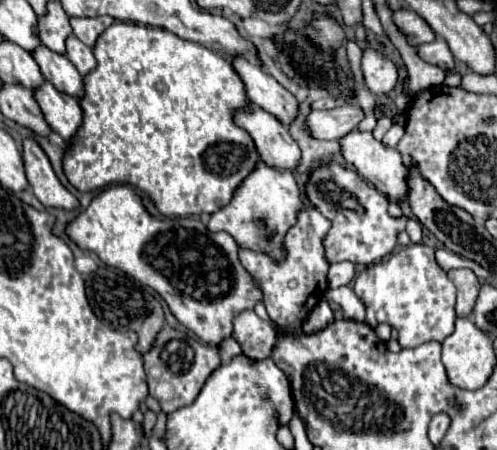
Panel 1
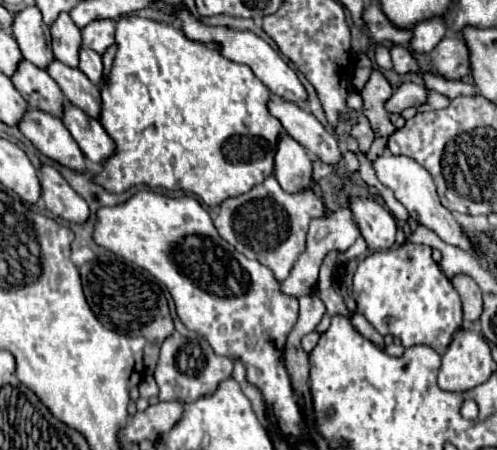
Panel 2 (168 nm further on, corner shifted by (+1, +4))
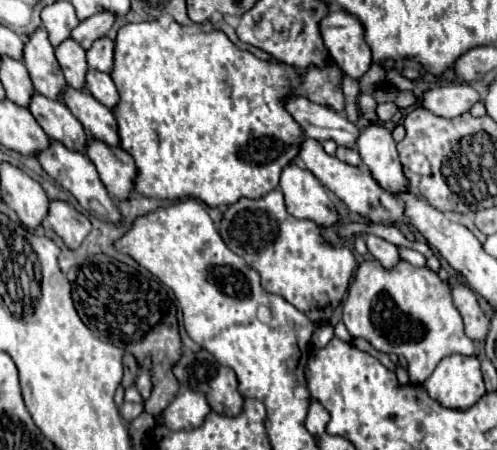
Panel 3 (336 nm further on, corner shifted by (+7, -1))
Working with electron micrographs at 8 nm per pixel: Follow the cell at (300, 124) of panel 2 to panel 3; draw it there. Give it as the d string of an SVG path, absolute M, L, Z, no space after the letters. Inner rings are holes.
M302 135L300 153L298 155L304 161L304 165L316 175L316 179L326 189L330 189L336 197L340 197L348 205L348 209L364 215L366 219L370 219L374 223L386 223L386 225L392 225L398 217L402 217L404 207L396 201L394 193L388 193L384 187L380 187L380 183L370 175L370 171L362 171L360 167L348 165L348 163L336 159L334 155L328 155L318 139Z

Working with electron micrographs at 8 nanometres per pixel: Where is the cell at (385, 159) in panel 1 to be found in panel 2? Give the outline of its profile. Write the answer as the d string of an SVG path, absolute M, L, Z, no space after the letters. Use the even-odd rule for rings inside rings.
M382 154L376 162L374 162L374 170L376 170L376 176L378 180L392 190L394 198L410 212L412 218L416 218L418 222L422 222L426 228L434 230L446 244L452 244L452 246L458 246L462 250L474 250L474 242L470 242L470 238L464 236L464 230L462 226L454 220L452 212L446 210L442 204L440 204L440 198L436 194L436 186L434 186L434 180L430 178L428 170L424 170L422 166L418 166L412 158L406 158L406 156L386 156Z

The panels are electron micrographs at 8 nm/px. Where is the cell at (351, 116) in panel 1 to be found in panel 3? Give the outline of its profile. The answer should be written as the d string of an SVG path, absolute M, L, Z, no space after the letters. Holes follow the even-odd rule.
M452 83L436 89L426 89L418 99L420 107L440 117L462 115L476 101L480 101L480 95L468 83Z

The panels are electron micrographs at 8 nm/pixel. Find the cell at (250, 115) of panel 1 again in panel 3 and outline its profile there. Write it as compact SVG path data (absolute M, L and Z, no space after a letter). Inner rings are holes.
M288 163L282 169L280 189L290 215L298 219L312 219L320 227L332 227L338 223L338 213L330 193L308 169Z

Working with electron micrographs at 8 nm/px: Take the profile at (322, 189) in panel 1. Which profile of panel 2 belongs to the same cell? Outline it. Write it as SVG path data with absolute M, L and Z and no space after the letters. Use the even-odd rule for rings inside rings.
M374 200L350 202L352 214L370 250L388 250L396 238L396 218Z

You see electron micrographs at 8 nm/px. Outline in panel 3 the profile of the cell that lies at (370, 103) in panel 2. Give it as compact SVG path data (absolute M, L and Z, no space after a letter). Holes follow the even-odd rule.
M368 123L366 127L362 127L356 139L356 147L362 161L368 165L374 179L382 187L392 193L410 189L408 179L404 179L404 173L400 171L396 143L384 123Z

